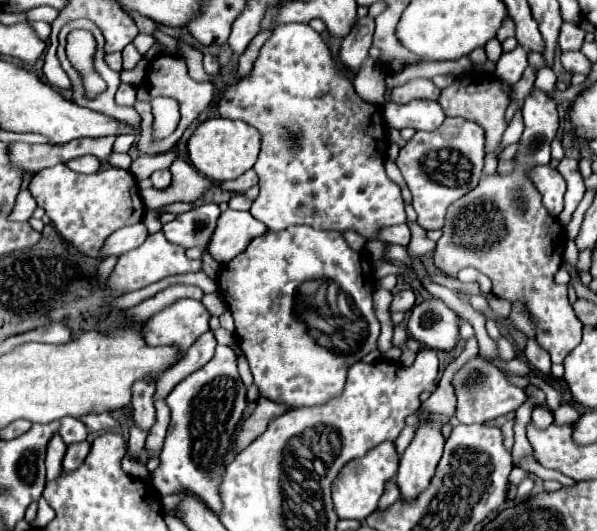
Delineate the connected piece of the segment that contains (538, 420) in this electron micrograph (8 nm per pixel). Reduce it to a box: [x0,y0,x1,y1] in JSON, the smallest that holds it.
[532,408,552,430]

